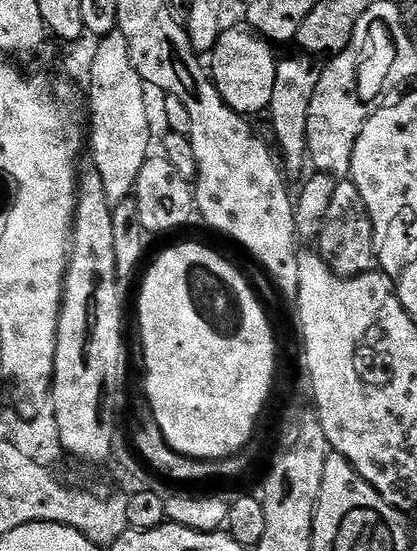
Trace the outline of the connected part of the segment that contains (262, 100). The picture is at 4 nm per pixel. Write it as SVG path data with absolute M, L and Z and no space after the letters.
M244 29L224 30L215 42L214 51L210 52L209 74L215 80L215 88L223 101L241 116L252 117L258 111L266 112L270 108L277 66L277 55L270 49L268 40L250 29Z

